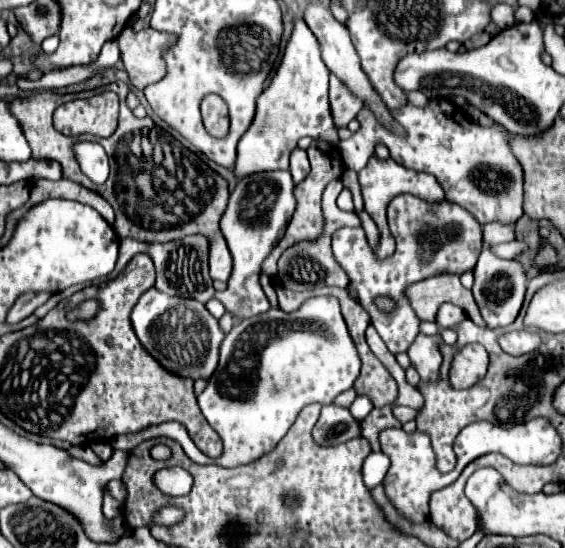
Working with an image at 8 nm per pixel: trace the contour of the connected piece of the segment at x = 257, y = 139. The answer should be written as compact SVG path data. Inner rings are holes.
M303 20L295 22L293 36L287 44L281 66L269 88L257 98L257 114L249 130L237 144L237 162L233 174L237 180L273 170L289 170L289 154L297 146L299 138L313 136L333 146L339 144L337 128L329 112L329 70L321 60L321 48L313 32Z

